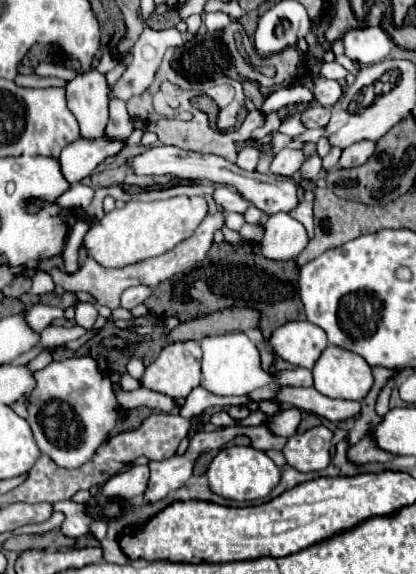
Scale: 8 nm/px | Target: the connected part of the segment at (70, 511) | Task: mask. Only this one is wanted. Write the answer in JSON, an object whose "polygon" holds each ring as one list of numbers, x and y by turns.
{"polygon":[[71,500,65,502,55,502,53,512,65,512,65,536,69,538,79,538,85,536,91,524,91,518,85,514,83,504,75,504]]}

